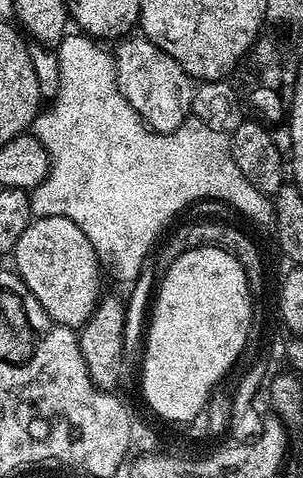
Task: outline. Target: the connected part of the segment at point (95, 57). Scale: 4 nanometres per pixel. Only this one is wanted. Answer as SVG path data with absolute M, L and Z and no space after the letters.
M67 33L62 38L61 43L56 48L58 64L60 65L60 89L54 94L53 99L49 100L47 109L39 110L32 124L32 134L38 139L40 145L47 151L47 157L50 159L50 169L44 177L41 184L30 191L30 209L31 211L38 207L38 213L42 207L46 207L46 214L43 217L68 217L68 221L76 221L80 225L80 230L88 241L92 241L92 249L98 254L99 260L105 263L105 266L114 270L114 275L120 282L126 285L133 284L140 273L141 266L148 262L150 250L154 247L154 242L158 239L158 234L162 231L162 226L173 217L177 211L185 209L189 203L194 203L197 199L219 199L222 203L227 203L230 207L235 207L246 219L251 219L260 226L269 228L274 221L274 204L271 196L264 194L259 189L253 188L248 183L240 169L236 167L236 162L230 156L230 144L227 136L220 132L214 132L200 120L190 117L182 123L174 132L159 134L156 131L148 129L136 109L128 103L123 97L121 90L117 85L116 69L114 68L113 54L105 51L101 42L95 41L85 33Z

